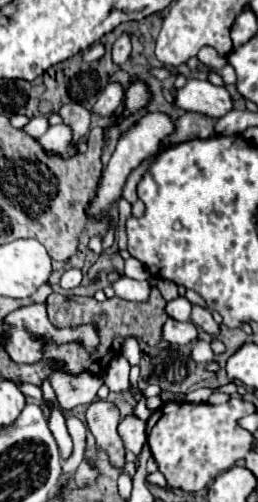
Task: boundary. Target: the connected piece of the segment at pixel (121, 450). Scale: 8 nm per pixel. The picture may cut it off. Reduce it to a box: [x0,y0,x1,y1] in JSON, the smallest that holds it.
[87,400,125,468]

